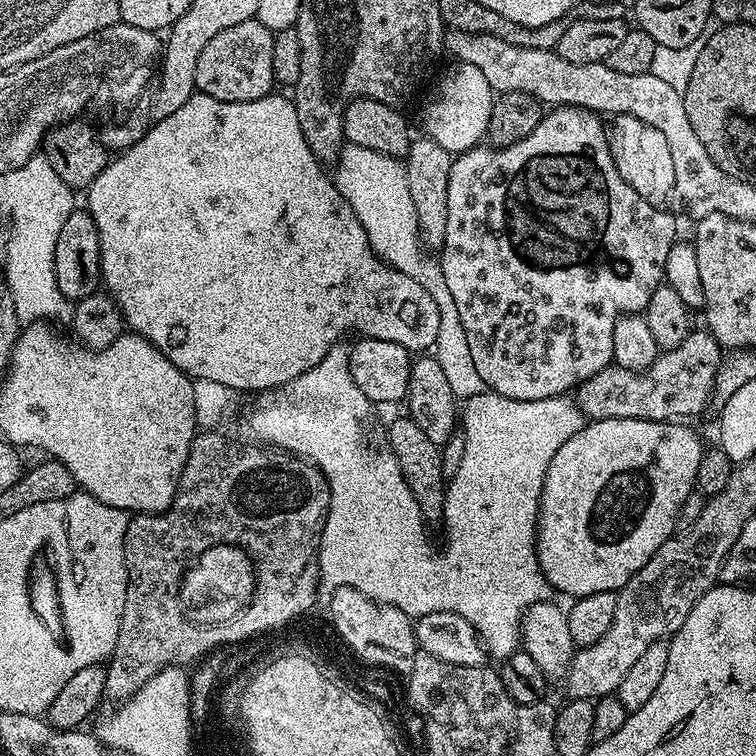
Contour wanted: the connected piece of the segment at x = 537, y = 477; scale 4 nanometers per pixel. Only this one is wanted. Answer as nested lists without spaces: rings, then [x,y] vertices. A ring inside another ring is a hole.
[[[341,342],[334,345],[326,354],[326,358],[322,358],[322,362],[318,362],[318,366],[298,374],[298,378],[294,378],[289,384],[281,384],[277,390],[261,395],[257,399],[260,401],[257,402],[256,409],[252,412],[252,417],[247,417],[246,420],[258,438],[279,440],[283,444],[288,444],[288,449],[294,447],[297,452],[304,452],[316,458],[316,462],[320,464],[320,470],[325,475],[325,479],[328,482],[326,502],[328,509],[326,525],[328,525],[328,529],[325,537],[318,541],[319,583],[323,587],[325,584],[325,589],[328,590],[353,588],[380,604],[389,604],[398,610],[402,610],[409,618],[419,618],[435,612],[453,612],[462,618],[466,618],[466,622],[470,622],[470,626],[474,626],[474,630],[479,635],[489,657],[500,656],[499,658],[507,658],[511,656],[513,652],[517,651],[518,645],[521,643],[521,620],[525,609],[531,604],[547,601],[550,596],[548,595],[548,592],[550,593],[549,582],[543,572],[541,572],[540,563],[536,557],[536,526],[540,511],[540,495],[544,489],[544,479],[546,478],[546,470],[550,466],[550,458],[554,458],[554,454],[558,454],[558,449],[561,448],[562,442],[574,438],[574,434],[578,434],[578,430],[584,428],[586,417],[581,412],[580,405],[576,403],[575,399],[569,398],[567,395],[551,396],[545,400],[511,400],[491,390],[480,390],[477,396],[470,397],[465,404],[463,401],[462,435],[464,437],[464,453],[462,454],[462,462],[458,466],[458,470],[446,484],[442,524],[448,527],[448,545],[444,548],[444,556],[439,556],[438,553],[432,552],[431,546],[428,545],[428,536],[424,533],[423,526],[425,527],[425,525],[422,523],[420,507],[415,498],[412,497],[412,491],[403,486],[392,488],[391,482],[384,480],[383,454],[376,448],[368,448],[368,419],[372,416],[374,405],[371,400],[366,398],[366,394],[362,394],[362,390],[358,390],[358,386],[350,374],[350,366],[348,365],[349,351],[350,348],[347,343]]]

